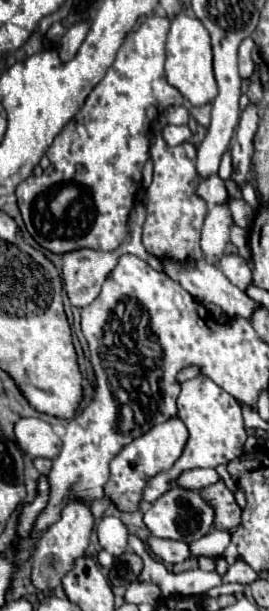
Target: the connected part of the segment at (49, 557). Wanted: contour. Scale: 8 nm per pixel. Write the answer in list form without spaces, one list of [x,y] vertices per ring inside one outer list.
[[[75,499],[63,507],[61,519],[49,525],[37,541],[37,549],[33,555],[33,573],[31,573],[33,585],[37,589],[55,589],[61,583],[63,575],[73,567],[73,561],[85,553],[93,525],[95,525],[95,517],[91,513],[89,503]]]

